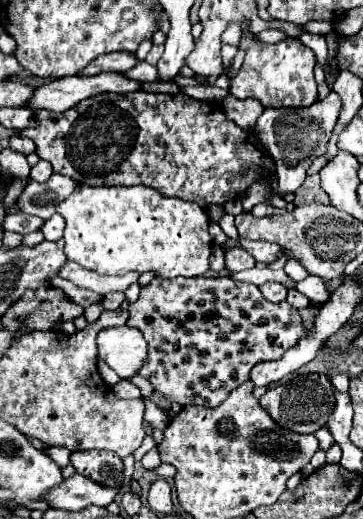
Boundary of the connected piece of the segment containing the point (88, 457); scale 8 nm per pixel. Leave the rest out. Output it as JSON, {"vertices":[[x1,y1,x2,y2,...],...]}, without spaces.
{"vertices":[[74,451,70,463,76,473,104,487,116,487,124,471,124,461,112,451]]}

